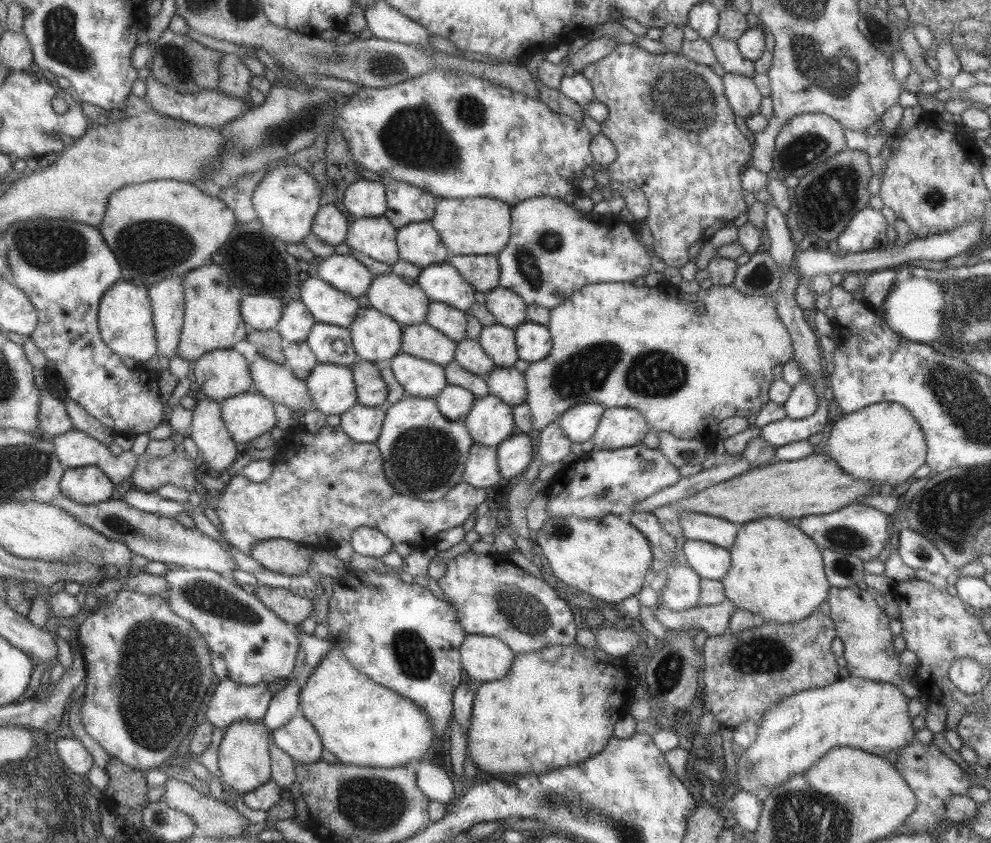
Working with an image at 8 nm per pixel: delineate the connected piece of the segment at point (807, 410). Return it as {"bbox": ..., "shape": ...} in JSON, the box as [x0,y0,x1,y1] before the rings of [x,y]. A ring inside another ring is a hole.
{"bbox":[782,378,818,422],"shape":[[[802,378],[792,386],[790,395],[782,404],[786,411],[785,421],[796,422],[811,416],[818,407],[818,396],[814,385]]]}

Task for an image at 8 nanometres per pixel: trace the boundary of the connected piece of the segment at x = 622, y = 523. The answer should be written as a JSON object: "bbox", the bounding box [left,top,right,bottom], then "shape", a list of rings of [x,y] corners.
{"bbox":[532,514,652,605],"shape":[[[606,514],[599,520],[583,520],[574,516],[548,518],[532,539],[541,548],[541,554],[548,560],[555,578],[559,578],[565,586],[577,590],[585,602],[606,602],[614,605],[630,596],[637,596],[641,586],[648,583],[652,557],[649,543],[622,516]]]}

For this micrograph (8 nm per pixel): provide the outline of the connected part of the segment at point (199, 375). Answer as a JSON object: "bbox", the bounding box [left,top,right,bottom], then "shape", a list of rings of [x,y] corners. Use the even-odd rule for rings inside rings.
{"bbox":[193,348,252,401],"shape":[[[232,348],[202,354],[194,362],[193,376],[200,391],[216,401],[251,391],[252,388],[247,362]]]}

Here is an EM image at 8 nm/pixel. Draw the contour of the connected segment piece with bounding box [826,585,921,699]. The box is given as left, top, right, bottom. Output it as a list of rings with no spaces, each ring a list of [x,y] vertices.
[[[855,585],[845,588],[830,586],[828,590],[826,602],[830,608],[829,616],[833,621],[836,637],[843,643],[843,658],[847,662],[848,677],[889,683],[909,699],[919,697],[921,692],[917,685],[911,685],[899,678],[899,654],[892,647],[894,635],[889,631],[890,619],[877,606],[874,597],[867,590],[859,589]]]

